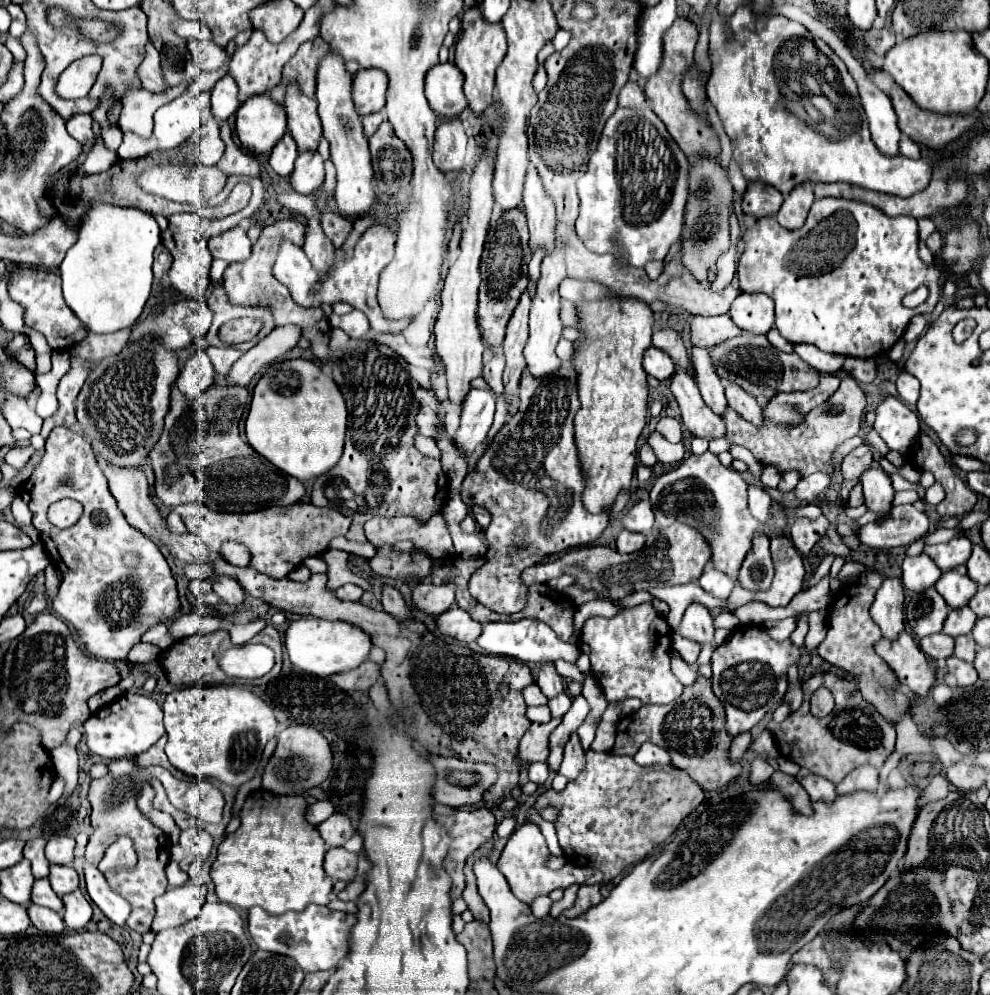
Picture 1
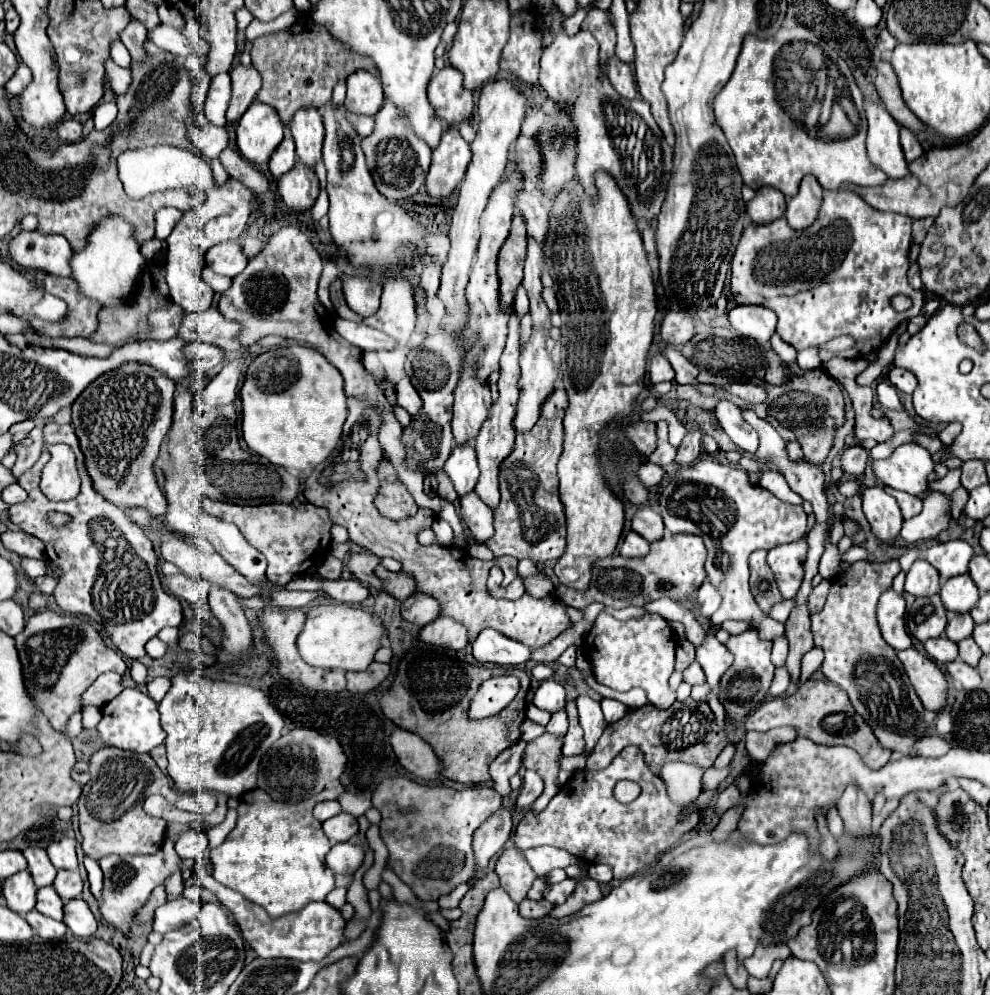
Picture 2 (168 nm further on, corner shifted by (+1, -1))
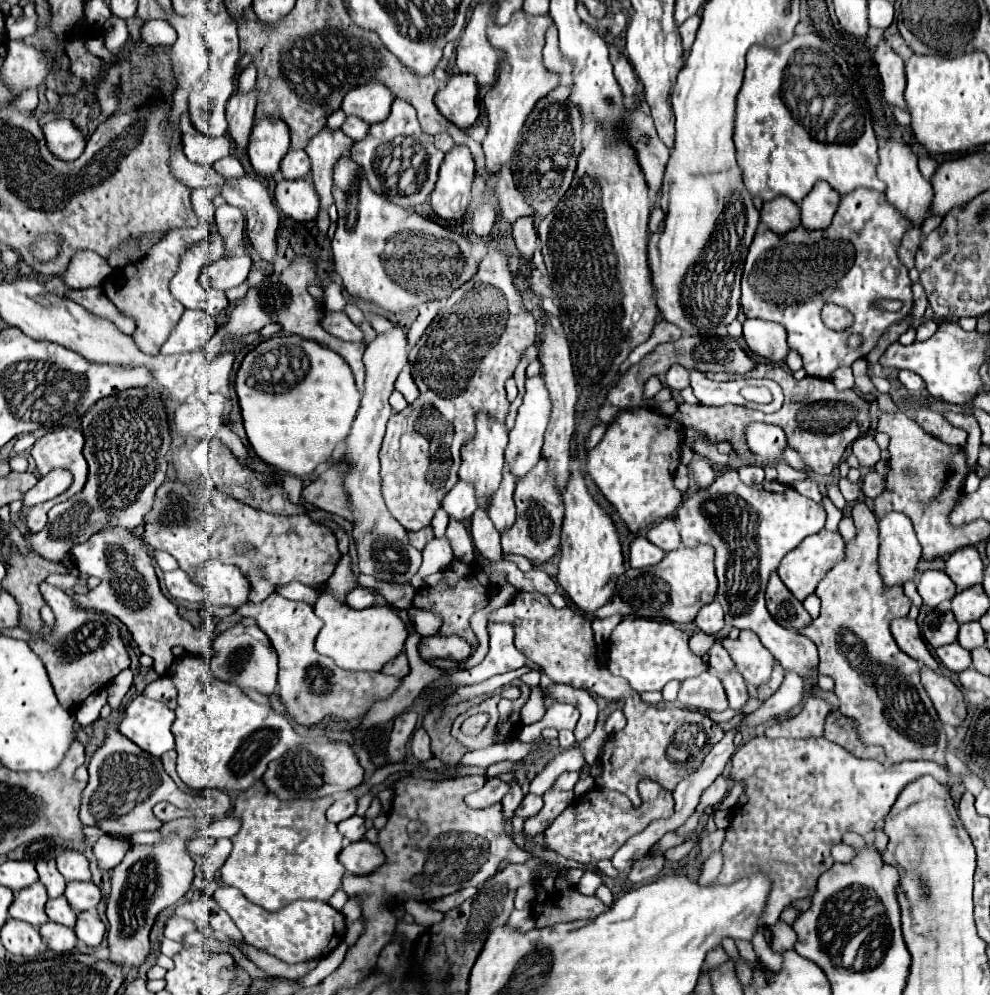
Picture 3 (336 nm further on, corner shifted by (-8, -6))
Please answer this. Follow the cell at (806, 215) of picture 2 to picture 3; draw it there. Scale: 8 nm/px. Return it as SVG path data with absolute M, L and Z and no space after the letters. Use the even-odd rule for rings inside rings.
M818 181L814 189L800 203L802 225L810 231L822 231L832 223L840 195L826 183Z

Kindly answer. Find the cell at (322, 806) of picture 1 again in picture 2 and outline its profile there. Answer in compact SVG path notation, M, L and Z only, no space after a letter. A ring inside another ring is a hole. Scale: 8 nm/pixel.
M319 802L313 810L313 816L321 822L325 822L331 816L337 816L337 814L341 814L341 804L339 802Z

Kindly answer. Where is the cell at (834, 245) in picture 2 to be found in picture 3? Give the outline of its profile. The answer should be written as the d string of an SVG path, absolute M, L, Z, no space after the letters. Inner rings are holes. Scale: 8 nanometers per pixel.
M858 187L840 199L832 225L822 231L822 239L818 239L820 233L810 233L804 227L796 227L784 235L776 235L770 229L758 231L750 245L746 267L742 273L740 303L742 303L744 315L782 323L788 331L788 347L800 353L800 357L804 359L806 373L812 377L822 377L822 379L830 377L838 367L852 365L856 359L866 357L876 347L878 339L888 331L892 323L910 315L912 305L914 305L912 291L910 291L912 281L908 277L908 269L898 259L900 239L910 227L912 227L910 219L904 217L898 209L894 209L882 191ZM888 269L892 269L894 273L890 275ZM880 299L898 299L904 303L904 307L898 313L890 313L876 305L876 301ZM824 303L836 303L848 309L854 315L854 325L844 331L830 331L820 319L820 311ZM850 333L860 333L864 337L864 345L856 351L846 347L846 339Z

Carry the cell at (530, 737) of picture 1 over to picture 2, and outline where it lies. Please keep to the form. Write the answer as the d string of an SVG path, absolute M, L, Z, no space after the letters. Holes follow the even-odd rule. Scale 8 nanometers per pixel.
M517 740L513 746L509 746L501 756L497 756L491 764L489 764L489 774L493 778L493 788L501 794L507 796L511 792L509 788L509 778L519 772L521 768L521 754L525 750L525 742Z

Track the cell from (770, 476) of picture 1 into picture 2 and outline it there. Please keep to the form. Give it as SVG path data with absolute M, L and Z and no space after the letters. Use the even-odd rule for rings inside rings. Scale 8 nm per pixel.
M719 402L715 408L715 416L719 420L719 424L723 426L723 430L727 432L727 436L745 452L753 454L759 446L759 436L757 430L753 430L753 426L749 426L743 416L741 416L741 408L729 402Z

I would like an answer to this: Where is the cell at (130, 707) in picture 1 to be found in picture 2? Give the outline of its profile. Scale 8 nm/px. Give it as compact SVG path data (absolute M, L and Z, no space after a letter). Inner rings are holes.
M125 688L117 698L105 704L101 712L103 712L103 718L97 724L97 730L99 730L99 736L103 738L103 744L117 746L123 750L133 750L133 752L151 752L155 746L163 744L167 736L159 724L157 702L153 702L145 692L137 688Z

